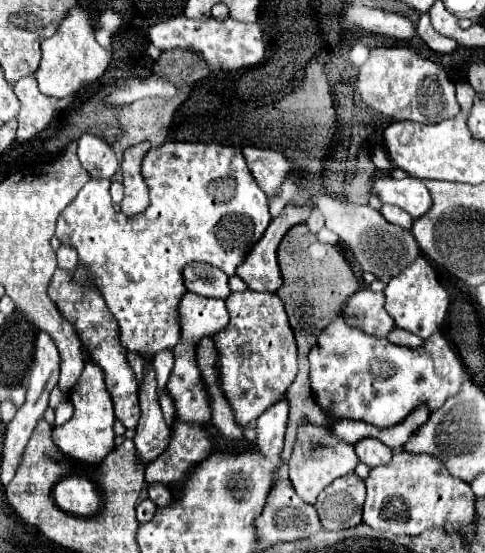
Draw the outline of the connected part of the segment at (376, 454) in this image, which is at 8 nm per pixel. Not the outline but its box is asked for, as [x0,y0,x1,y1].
[355,438,393,468]

